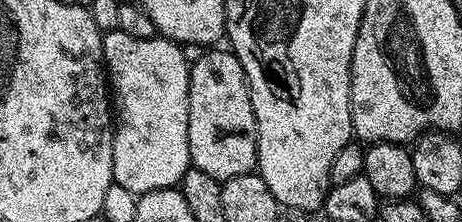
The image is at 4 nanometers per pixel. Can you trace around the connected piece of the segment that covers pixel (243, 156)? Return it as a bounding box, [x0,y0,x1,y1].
[188,48,256,183]

